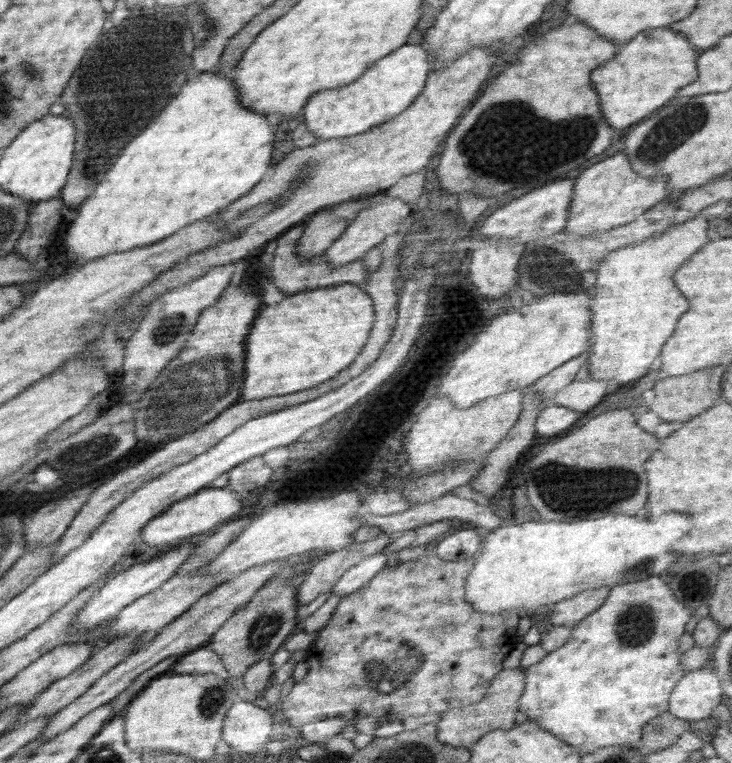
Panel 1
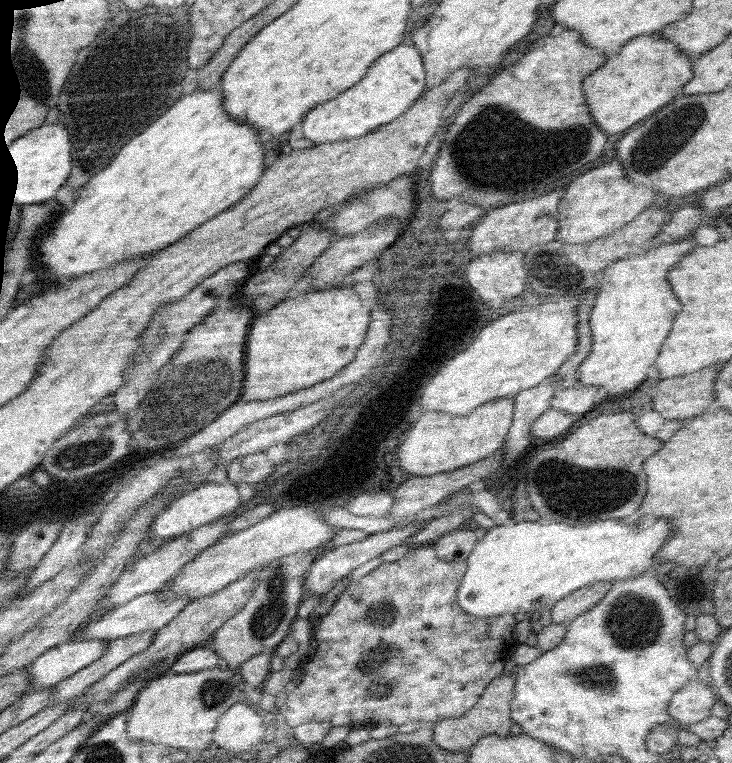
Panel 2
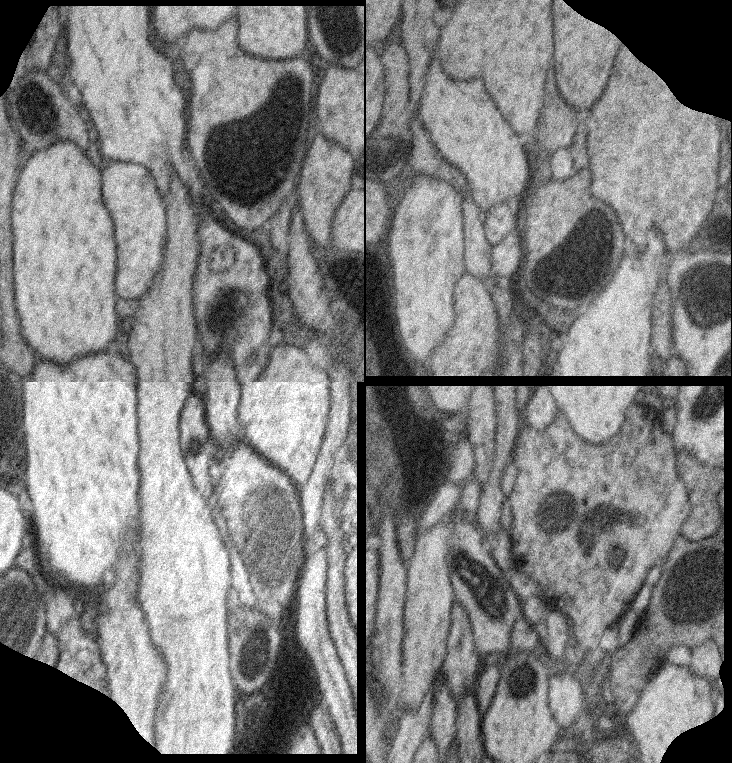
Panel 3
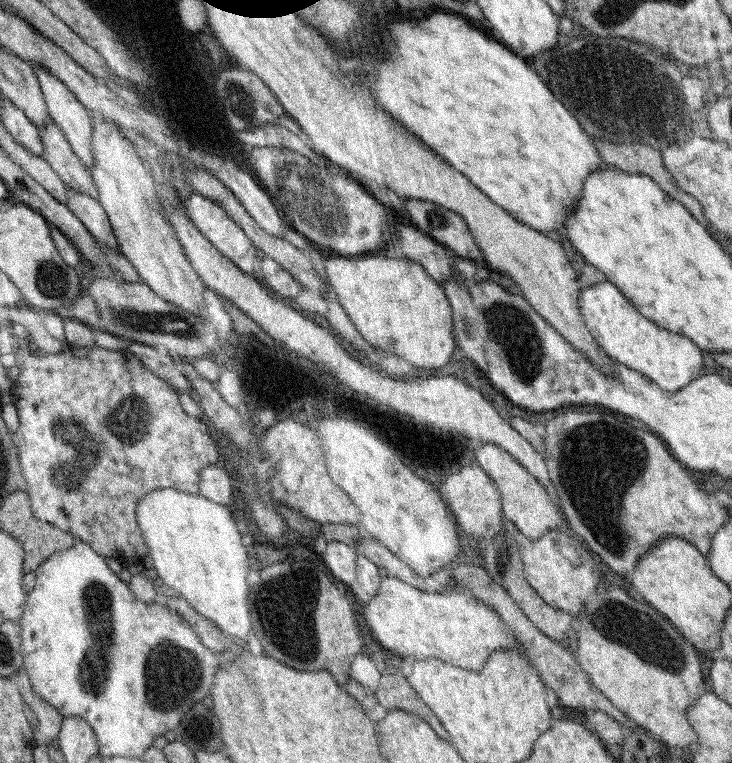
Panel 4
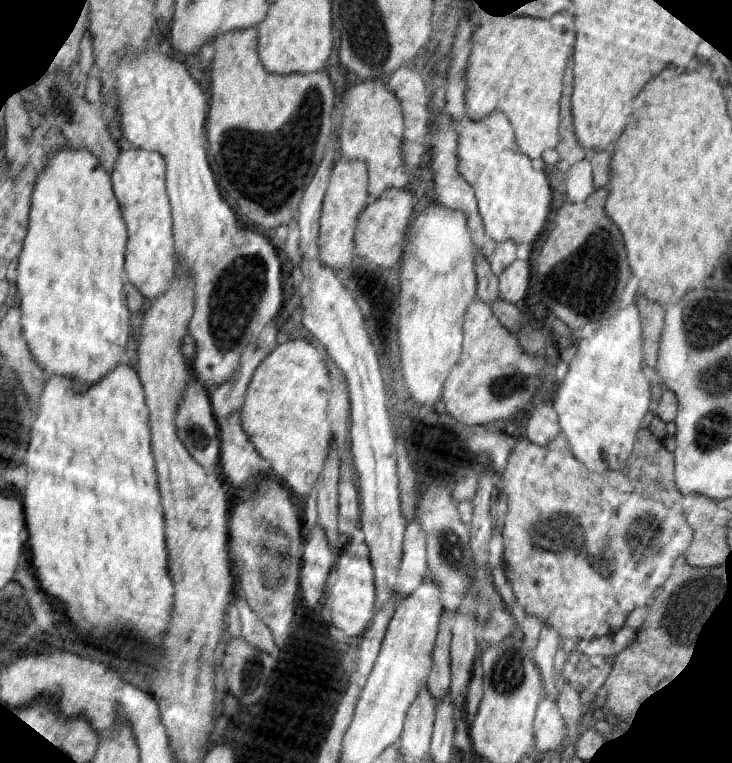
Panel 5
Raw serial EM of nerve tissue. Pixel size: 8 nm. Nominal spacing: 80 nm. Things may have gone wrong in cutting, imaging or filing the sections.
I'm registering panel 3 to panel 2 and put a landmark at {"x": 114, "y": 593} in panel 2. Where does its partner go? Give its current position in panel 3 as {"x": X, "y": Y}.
{"x": 387, "y": 713}

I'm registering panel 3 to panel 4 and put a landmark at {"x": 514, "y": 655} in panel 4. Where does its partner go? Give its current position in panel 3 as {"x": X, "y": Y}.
{"x": 444, "y": 75}

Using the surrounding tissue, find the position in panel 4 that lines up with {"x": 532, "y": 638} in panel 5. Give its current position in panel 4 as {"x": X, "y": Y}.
{"x": 66, "y": 324}

